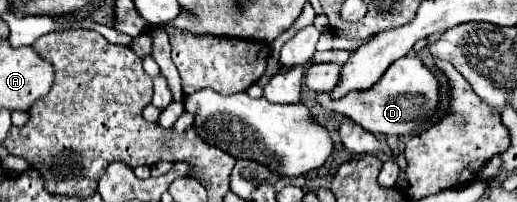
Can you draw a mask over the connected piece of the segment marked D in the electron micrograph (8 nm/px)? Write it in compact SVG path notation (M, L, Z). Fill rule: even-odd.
M400 58L384 72L384 76L366 92L350 92L340 100L330 100L326 94L316 94L316 102L328 110L350 116L356 124L372 134L396 134L410 136L428 118L432 118L440 108L440 82L438 78L424 66L420 58Z

